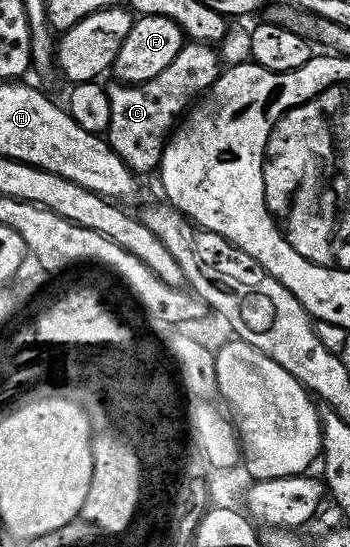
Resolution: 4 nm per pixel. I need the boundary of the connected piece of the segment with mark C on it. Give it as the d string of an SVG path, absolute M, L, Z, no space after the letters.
M190 42L183 46L180 56L176 56L160 76L156 76L156 80L148 80L139 86L114 84L109 87L112 124L108 141L120 160L124 160L135 174L145 176L161 167L162 153L166 151L167 141L180 119L217 84L224 73L218 52L215 47L205 46L202 42Z

